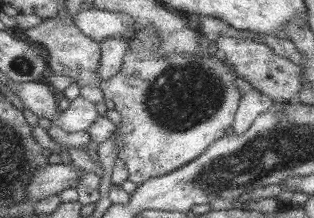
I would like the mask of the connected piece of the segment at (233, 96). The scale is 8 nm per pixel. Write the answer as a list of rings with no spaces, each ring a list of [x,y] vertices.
[[[142,29],[138,30],[133,37],[133,40],[129,44],[129,50],[126,52],[122,69],[111,77],[100,83],[101,91],[105,98],[110,99],[115,104],[115,109],[121,114],[121,122],[118,125],[118,129],[115,133],[115,138],[118,144],[119,157],[127,163],[127,168],[130,172],[129,180],[139,186],[141,183],[154,179],[155,177],[162,177],[168,173],[172,173],[184,165],[189,164],[197,157],[200,157],[206,149],[208,149],[216,140],[220,140],[221,137],[226,136],[228,129],[233,127],[234,120],[237,117],[237,111],[243,98],[243,88],[239,84],[239,77],[232,71],[232,67],[226,62],[226,58],[223,56],[219,58],[217,54],[220,51],[217,46],[216,40],[211,40],[204,32],[201,32],[201,49],[202,52],[197,54],[185,54],[180,52],[170,52],[169,55],[157,56],[156,51],[159,49],[159,43],[161,43],[160,36],[155,34],[156,29]]]

